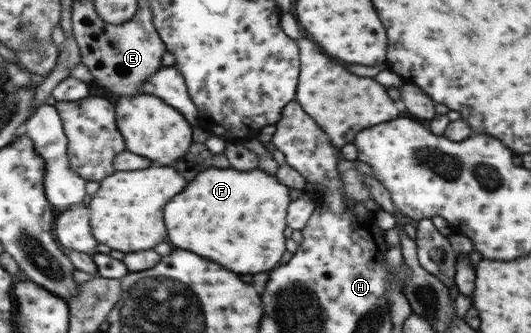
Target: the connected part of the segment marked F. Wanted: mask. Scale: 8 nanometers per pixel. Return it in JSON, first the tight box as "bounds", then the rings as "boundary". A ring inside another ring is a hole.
{"bounds":[166,168,288,275],"boundary":[[[259,168],[251,171],[206,169],[166,207],[166,225],[176,249],[194,251],[228,271],[242,275],[268,272],[284,253],[284,215],[288,189]]]}

